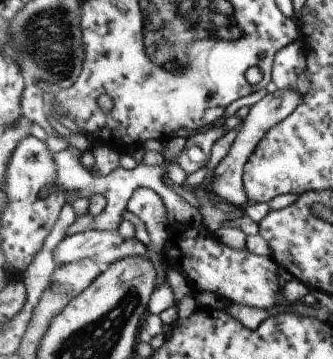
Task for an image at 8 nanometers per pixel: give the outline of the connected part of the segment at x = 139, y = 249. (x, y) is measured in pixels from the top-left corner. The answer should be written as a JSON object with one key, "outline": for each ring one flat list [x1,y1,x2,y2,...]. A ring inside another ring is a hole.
{"outline":[[86,230,68,236,55,249,57,267,79,259,93,259,106,268,125,257,146,256,149,249,140,239,124,237,118,230]]}

